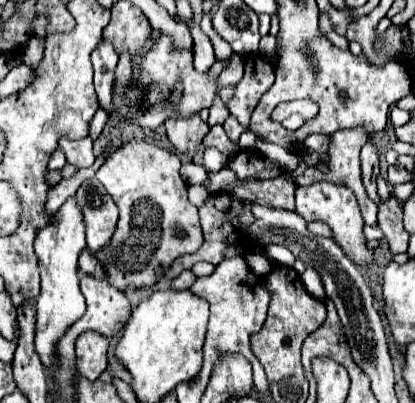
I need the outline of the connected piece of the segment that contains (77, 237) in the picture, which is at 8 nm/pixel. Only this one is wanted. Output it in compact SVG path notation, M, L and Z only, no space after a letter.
M68 198L58 208L58 212L54 212L54 222L42 228L34 240L34 250L38 256L40 278L42 278L42 290L36 300L36 310L38 310L36 346L42 358L42 364L46 364L48 370L52 370L54 366L54 344L64 334L64 330L68 330L68 326L72 326L86 310L84 296L78 286L78 256L80 256L80 250L86 248L84 228L86 228L86 222L76 198Z

